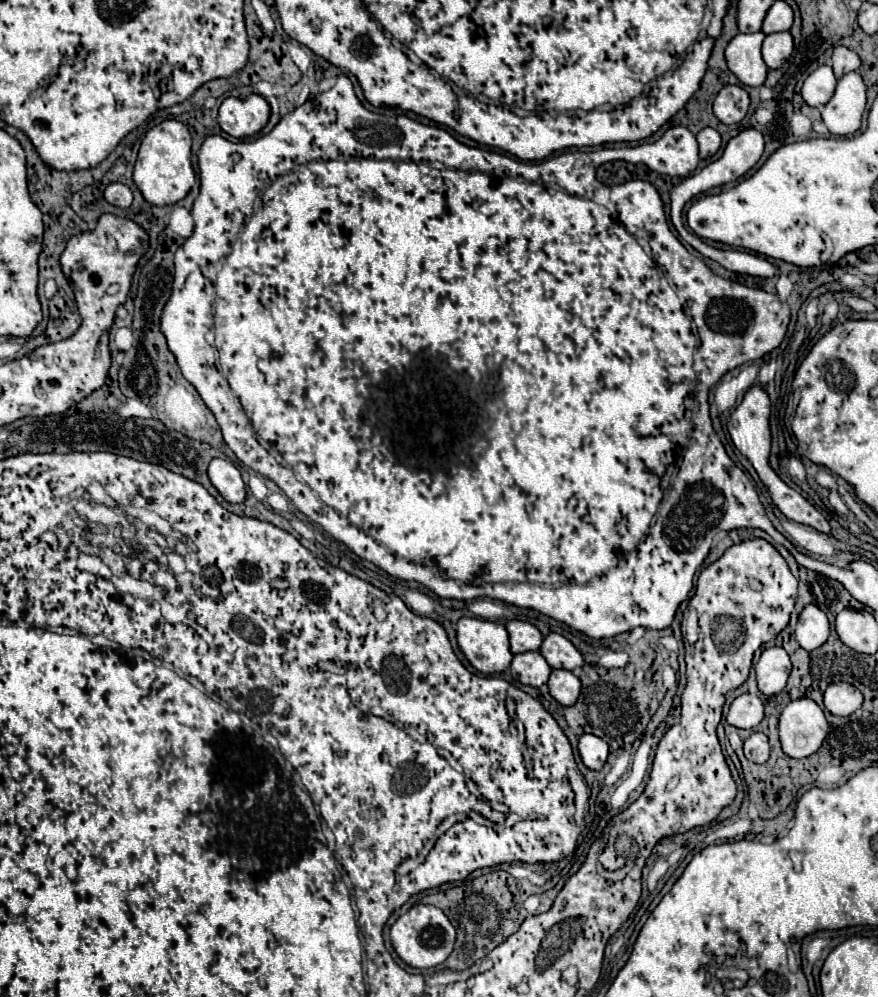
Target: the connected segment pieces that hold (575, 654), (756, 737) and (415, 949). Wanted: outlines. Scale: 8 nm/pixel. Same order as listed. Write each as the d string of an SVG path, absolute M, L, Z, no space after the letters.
M548 634L540 646L540 654L552 668L576 670L584 666L584 658L578 648L560 634Z
M752 732L746 740L744 740L744 756L750 762L756 764L764 764L770 756L770 746L768 746L768 738L760 732Z
M416 904L406 914L402 914L394 926L390 928L390 940L396 950L396 954L412 968L432 968L442 964L456 942L456 930L452 922L446 918L446 914L436 906Z

